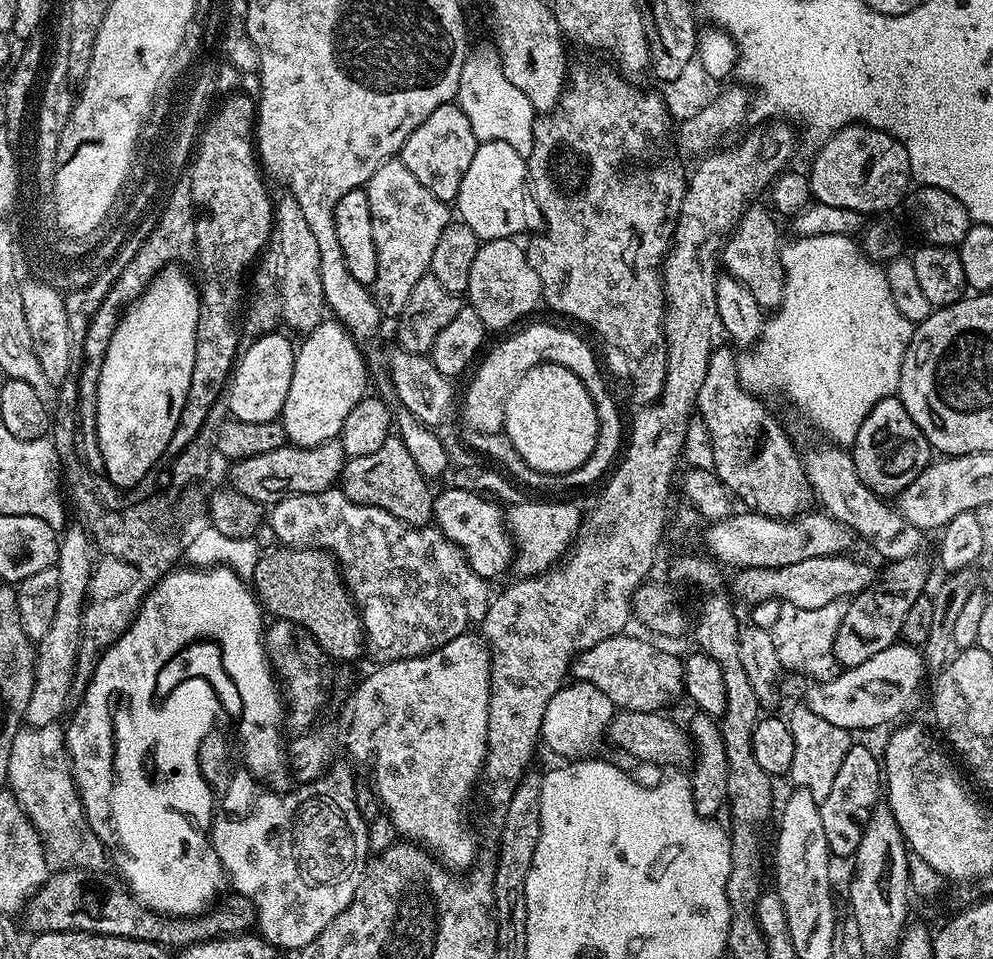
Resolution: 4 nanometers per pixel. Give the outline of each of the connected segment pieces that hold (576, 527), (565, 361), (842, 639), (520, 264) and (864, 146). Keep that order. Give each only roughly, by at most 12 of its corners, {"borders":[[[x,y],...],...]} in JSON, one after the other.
{"borders":[[[513,504],[517,577],[559,565],[580,535],[572,504]],[[532,324],[471,373],[464,420],[503,432],[506,402],[535,364],[576,373],[596,407],[593,478],[613,467],[626,424],[591,346]],[[923,555],[893,560],[843,609],[833,653],[853,668],[900,640],[925,595]],[[515,239],[485,240],[467,303],[485,329],[508,328],[542,300]],[[857,122],[817,148],[815,203],[861,214],[905,203],[902,142]]]}

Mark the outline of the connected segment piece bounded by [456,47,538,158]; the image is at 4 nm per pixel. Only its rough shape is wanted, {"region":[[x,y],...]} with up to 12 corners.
{"region":[[491,47],[469,55],[456,100],[477,141],[527,158],[537,110]]}

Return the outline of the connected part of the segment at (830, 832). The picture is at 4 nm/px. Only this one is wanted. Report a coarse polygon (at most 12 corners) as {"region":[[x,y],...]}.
{"region":[[853,742],[819,801],[833,857],[855,857],[882,764]]}

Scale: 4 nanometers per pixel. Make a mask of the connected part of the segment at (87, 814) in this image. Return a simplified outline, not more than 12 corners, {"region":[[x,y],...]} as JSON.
{"region":[[249,581],[149,588],[66,724],[137,904],[229,887],[202,746],[282,744]]}

